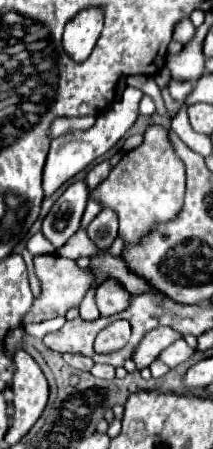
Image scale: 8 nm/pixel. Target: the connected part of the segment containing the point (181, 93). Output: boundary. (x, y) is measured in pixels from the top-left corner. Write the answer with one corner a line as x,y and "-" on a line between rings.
171,79
169,83
170,95
176,99
176,101
184,101
186,95
192,91
192,81
176,81

